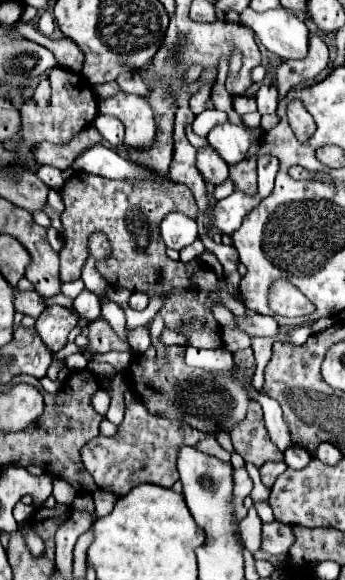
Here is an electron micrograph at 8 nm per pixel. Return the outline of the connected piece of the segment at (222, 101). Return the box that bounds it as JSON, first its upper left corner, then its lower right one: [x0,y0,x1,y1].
[211,58,245,126]

